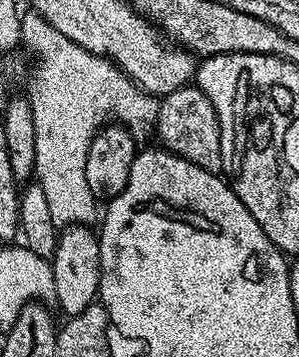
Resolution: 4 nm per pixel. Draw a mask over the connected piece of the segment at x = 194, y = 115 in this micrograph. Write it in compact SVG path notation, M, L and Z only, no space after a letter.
M200 86L180 87L175 89L175 93L161 99L155 135L160 146L172 155L178 155L199 165L199 169L207 169L207 173L222 174L223 149L219 117L215 113L215 105L211 105L207 93L203 93Z

